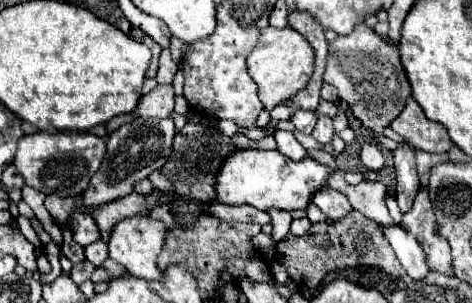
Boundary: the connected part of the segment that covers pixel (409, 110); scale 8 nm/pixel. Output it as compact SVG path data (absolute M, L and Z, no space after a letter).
M412 98L406 100L406 108L392 122L392 130L404 136L410 146L424 152L448 152L452 146L448 130L442 124L430 122Z

